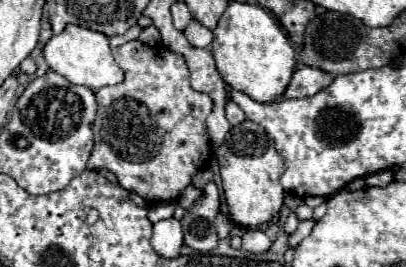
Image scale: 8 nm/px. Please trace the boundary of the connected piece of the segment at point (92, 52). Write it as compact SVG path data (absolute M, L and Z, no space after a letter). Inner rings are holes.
M67 24L67 28L61 34L53 36L45 44L43 54L45 54L49 68L55 70L57 74L61 74L63 78L67 78L71 84L81 84L91 90L99 90L101 86L113 86L123 80L123 70L113 60L113 54L109 48L109 38L101 32L81 28L77 24Z

